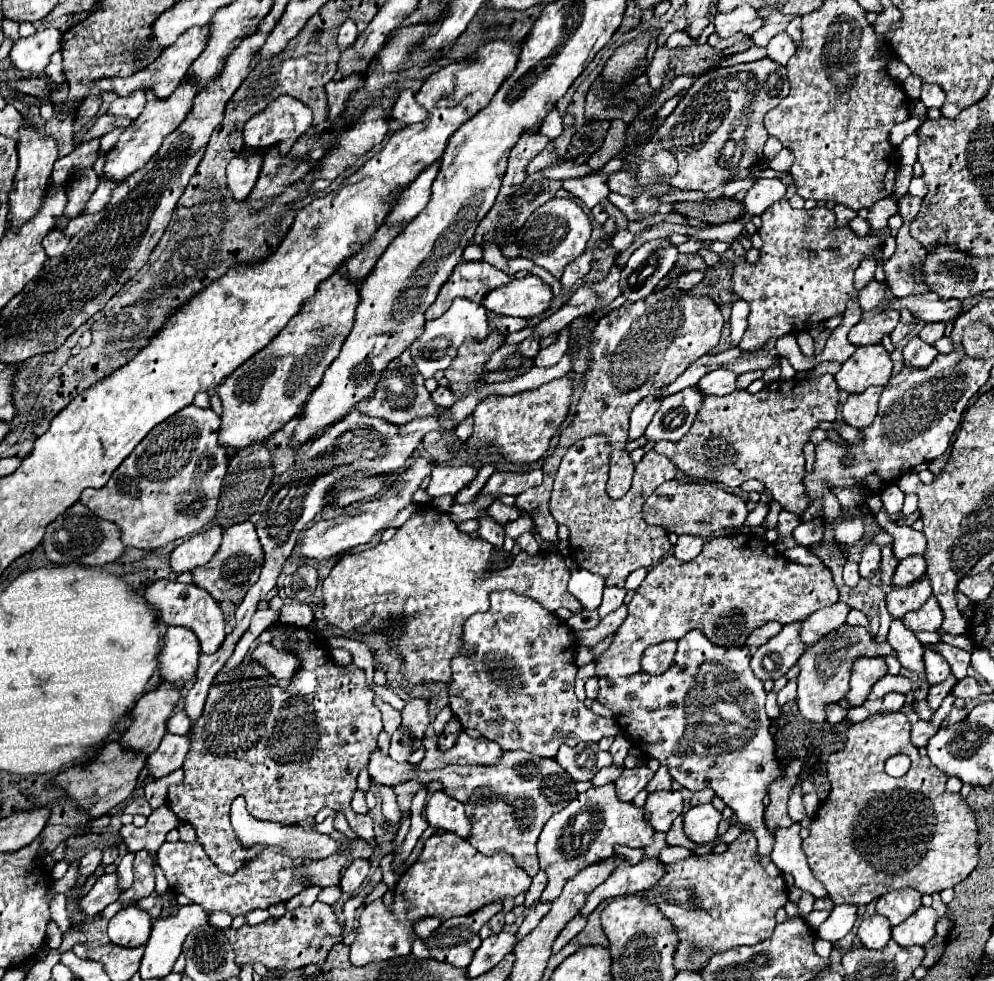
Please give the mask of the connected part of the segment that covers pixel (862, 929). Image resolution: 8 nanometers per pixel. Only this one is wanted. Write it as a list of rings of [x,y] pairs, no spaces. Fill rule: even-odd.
[[[880,914],[866,916],[858,926],[858,938],[866,948],[882,950],[890,940],[890,922],[888,922],[888,918],[884,918]]]

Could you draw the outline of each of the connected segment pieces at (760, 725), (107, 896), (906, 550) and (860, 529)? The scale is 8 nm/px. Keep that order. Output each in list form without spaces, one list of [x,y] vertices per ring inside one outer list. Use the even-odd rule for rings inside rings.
[[[690,630],[684,638],[678,640],[676,658],[664,674],[604,674],[604,678],[600,678],[600,692],[596,700],[614,714],[616,722],[626,722],[624,730],[632,738],[632,742],[634,736],[638,736],[638,748],[650,758],[656,758],[660,764],[666,764],[670,768],[672,778],[678,784],[692,792],[712,788],[716,796],[720,796],[726,802],[726,806],[732,808],[734,818],[756,836],[760,858],[772,854],[774,834],[764,822],[762,800],[766,796],[768,784],[780,776],[780,770],[774,756],[774,738],[768,732],[770,718],[764,712],[766,690],[762,680],[758,680],[750,670],[750,650],[746,646],[720,648],[712,644],[708,638],[704,638],[700,630]]]
[[[102,874],[92,886],[92,890],[80,900],[80,910],[86,916],[94,916],[102,912],[110,902],[116,902],[120,896],[120,890],[116,888],[116,884],[118,884],[116,874]]]
[[[882,506],[881,511],[876,515],[876,520],[880,527],[886,528],[894,536],[892,550],[894,550],[894,556],[898,558],[898,561],[906,558],[906,556],[922,554],[924,552],[924,548],[926,548],[924,534],[914,530],[914,528],[908,528],[908,526],[896,526],[894,522],[890,521],[890,515],[888,515],[884,506]]]
[[[846,516],[836,528],[836,540],[840,544],[856,544],[864,534],[864,524],[852,516]]]

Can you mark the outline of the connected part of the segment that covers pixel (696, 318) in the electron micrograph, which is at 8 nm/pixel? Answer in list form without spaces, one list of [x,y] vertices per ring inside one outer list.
[[[672,284],[662,288],[660,292],[652,292],[648,298],[642,298],[638,302],[630,302],[626,300],[620,308],[612,310],[610,314],[606,314],[604,318],[600,318],[600,322],[594,326],[592,334],[590,334],[590,342],[588,342],[588,368],[584,370],[582,378],[578,380],[578,404],[576,404],[576,414],[572,416],[572,422],[560,432],[560,442],[554,450],[552,456],[548,456],[544,460],[542,472],[544,472],[544,482],[532,490],[526,490],[524,494],[516,496],[516,506],[522,508],[524,512],[530,514],[530,518],[534,520],[542,540],[546,542],[558,542],[558,522],[552,518],[550,510],[548,510],[548,502],[550,502],[550,492],[552,492],[552,482],[558,470],[558,464],[562,460],[562,456],[568,450],[568,442],[576,444],[582,438],[594,436],[594,434],[604,434],[610,440],[610,472],[608,472],[608,482],[606,482],[606,492],[612,498],[622,498],[632,482],[632,472],[634,472],[634,464],[630,460],[630,456],[624,452],[624,444],[628,440],[628,418],[632,408],[646,398],[648,394],[652,394],[652,390],[660,390],[664,386],[668,386],[670,382],[674,382],[674,378],[678,378],[696,358],[708,354],[718,342],[720,342],[720,332],[722,332],[724,320],[722,320],[722,312],[718,308],[718,304],[714,304],[712,298],[708,296],[698,296],[692,290],[672,290]]]

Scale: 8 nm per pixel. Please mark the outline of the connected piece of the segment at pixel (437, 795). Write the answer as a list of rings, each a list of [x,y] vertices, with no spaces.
[[[436,790],[430,796],[426,804],[426,820],[430,826],[454,832],[460,838],[468,838],[470,834],[470,822],[464,814],[464,804],[448,796],[444,790]]]

